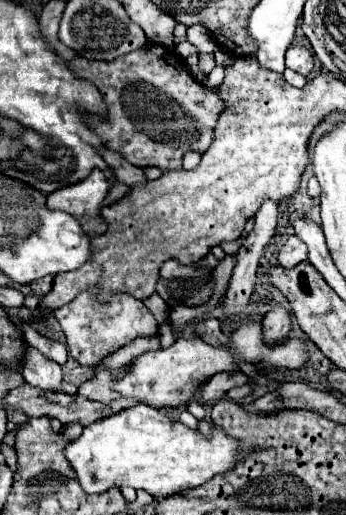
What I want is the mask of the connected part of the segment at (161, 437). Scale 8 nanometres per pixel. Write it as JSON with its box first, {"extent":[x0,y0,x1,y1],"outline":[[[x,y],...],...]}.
{"extent":[66,403,258,497],"outline":[[[138,403],[84,427],[82,435],[66,447],[66,459],[78,473],[82,489],[90,495],[128,485],[144,489],[152,497],[166,497],[182,489],[198,487],[216,475],[224,475],[232,471],[238,461],[258,451],[254,447],[244,451],[240,439],[216,423],[212,423],[210,433],[212,437],[206,437],[200,429],[190,429],[162,411]]]}

